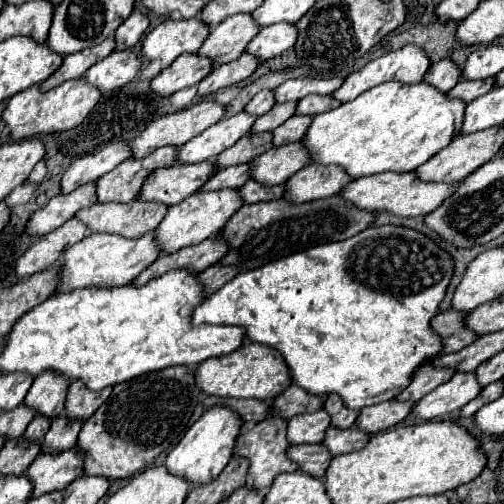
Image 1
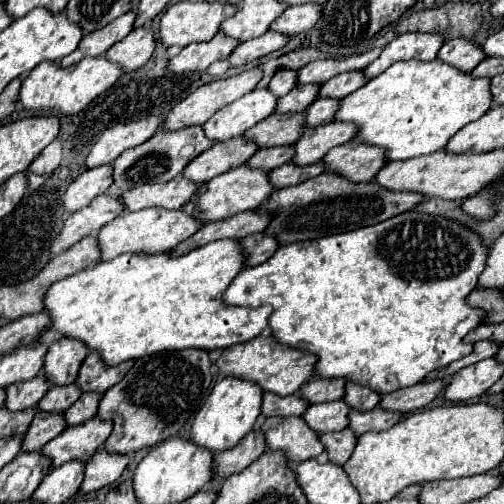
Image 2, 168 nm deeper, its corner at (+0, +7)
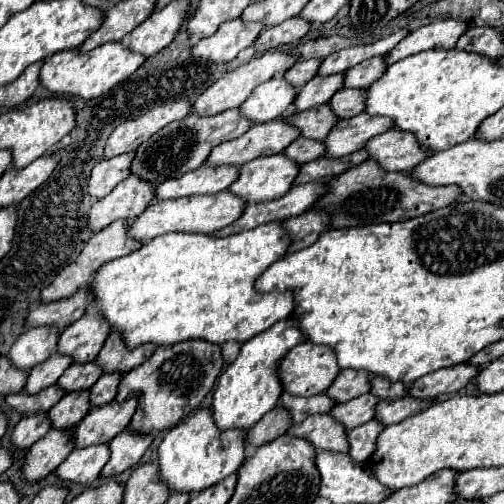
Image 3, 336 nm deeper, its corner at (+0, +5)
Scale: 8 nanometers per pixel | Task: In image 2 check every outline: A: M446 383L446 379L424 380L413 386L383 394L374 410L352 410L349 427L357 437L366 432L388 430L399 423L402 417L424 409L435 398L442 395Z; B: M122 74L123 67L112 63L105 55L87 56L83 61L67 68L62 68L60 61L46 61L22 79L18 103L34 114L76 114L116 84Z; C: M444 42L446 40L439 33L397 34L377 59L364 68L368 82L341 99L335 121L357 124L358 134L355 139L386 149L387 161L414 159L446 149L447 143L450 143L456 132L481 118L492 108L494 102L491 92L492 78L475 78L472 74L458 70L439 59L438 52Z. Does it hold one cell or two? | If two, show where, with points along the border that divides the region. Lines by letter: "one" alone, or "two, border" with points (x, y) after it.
A: two, border (378, 406), (388, 410), (399, 411), (405, 415)
B: one
C: two, border (438, 57), (429, 61), (413, 58), (395, 61), (389, 67), (368, 79)

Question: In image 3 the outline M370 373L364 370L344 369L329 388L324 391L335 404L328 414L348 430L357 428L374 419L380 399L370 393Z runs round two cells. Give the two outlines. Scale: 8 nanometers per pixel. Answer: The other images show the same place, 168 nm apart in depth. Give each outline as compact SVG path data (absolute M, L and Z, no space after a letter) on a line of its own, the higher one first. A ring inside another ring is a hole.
M341 370L324 394L335 403L349 402L362 394L370 393L370 377L370 373L364 370Z
M362 394L349 402L335 403L328 414L348 431L374 419L377 402L380 399L373 394Z

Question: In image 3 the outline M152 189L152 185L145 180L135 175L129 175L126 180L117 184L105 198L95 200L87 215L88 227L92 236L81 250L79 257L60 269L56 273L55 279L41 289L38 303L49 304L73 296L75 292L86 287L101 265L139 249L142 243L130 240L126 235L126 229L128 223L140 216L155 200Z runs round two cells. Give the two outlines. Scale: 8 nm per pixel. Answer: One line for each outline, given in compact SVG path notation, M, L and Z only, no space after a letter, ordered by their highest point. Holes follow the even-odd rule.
M135 175L117 184L105 198L95 200L87 215L91 233L97 233L116 220L132 221L155 200L152 185Z
M128 219L116 220L106 228L103 228L103 230L92 233L86 246L81 250L79 257L77 257L74 262L60 269L60 271L56 273L55 279L41 289L38 303L49 304L73 296L75 292L86 287L91 277L93 277L93 274L96 274L96 271L101 265L139 249L142 243L136 242L136 240L130 240L126 235L128 223Z

